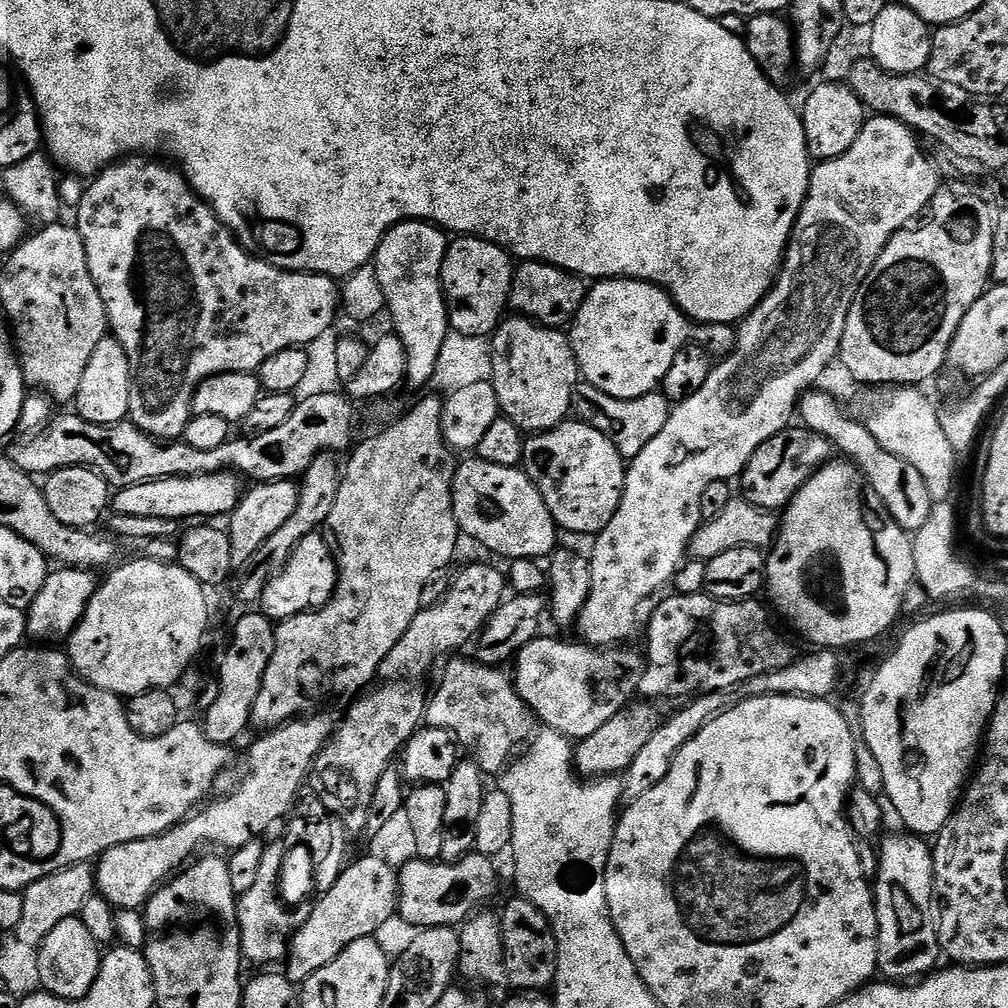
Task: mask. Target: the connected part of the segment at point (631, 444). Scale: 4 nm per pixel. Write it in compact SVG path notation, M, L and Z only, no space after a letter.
M581 382L577 384L572 395L572 412L585 424L592 424L599 432L606 433L620 451L620 455L625 458L638 455L646 442L650 442L650 438L654 438L658 430L666 426L669 411L670 401L660 390L633 400L623 400L610 394L602 394L602 390Z

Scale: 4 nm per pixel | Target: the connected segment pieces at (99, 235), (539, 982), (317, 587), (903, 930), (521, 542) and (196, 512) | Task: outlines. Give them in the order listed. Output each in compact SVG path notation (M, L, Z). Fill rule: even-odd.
M132 154L119 162L108 165L85 187L84 197L75 205L76 220L74 227L82 234L82 242L86 246L86 262L90 266L90 274L100 291L102 302L108 311L108 323L115 339L126 350L134 373L134 388L138 393L138 403L130 413L132 423L137 424L144 432L165 442L175 441L183 437L188 421L192 419L192 399L196 387L206 378L216 376L220 372L255 373L266 362L266 358L274 358L287 348L309 346L320 334L330 330L337 323L336 312L342 308L342 288L331 275L323 272L297 271L279 263L271 264L268 260L259 260L251 256L240 245L240 240L231 232L223 216L189 183L187 176L179 167L171 168L160 160L148 160L147 155Z
M515 898L502 911L502 927L504 930L504 971L507 983L512 983L516 990L544 990L556 979L556 958L558 955L558 937L556 930L546 918L546 914L538 906L528 900Z
M311 532L309 536L302 538L296 553L288 559L288 565L268 581L262 597L262 611L269 620L289 620L292 616L311 612L313 608L321 608L332 601L341 573L338 571L333 545L328 545L322 537L320 532Z
M915 834L903 835L883 837L876 880L874 876L876 917L880 927L878 972L888 982L908 982L923 977L937 967L936 959L942 956L932 848L927 839Z
M479 456L469 457L456 469L452 505L461 533L474 538L483 549L508 556L507 559L542 560L557 549L559 528L535 480L517 465L491 463Z
M231 470L222 472L204 472L201 476L167 476L161 480L147 480L141 484L131 484L119 489L111 497L110 504L119 515L122 516L157 516L169 522L182 520L186 516L204 516L200 518L212 518L208 516L227 517L240 505L242 495L241 477Z

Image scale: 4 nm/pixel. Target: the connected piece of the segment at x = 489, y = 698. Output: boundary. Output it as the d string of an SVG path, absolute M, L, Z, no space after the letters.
M452 658L447 661L448 669L444 672L444 685L441 686L440 689L433 691L431 696L429 697L428 709L424 711L424 724L430 728L445 728L446 730L450 730L456 735L457 740L460 741L461 745L467 746L468 744L472 748L477 748L480 751L479 759L483 764L485 769L496 768L501 764L501 766L507 765L509 761L513 759L521 750L527 749L530 741L537 735L538 727L536 728L536 724L538 725L538 717L535 712L529 708L527 702L520 696L519 692L516 690L516 685L514 683L513 677L511 675L508 676L501 670L499 667L490 665L490 664L482 664L477 662L475 659L472 660L456 660L460 658Z

